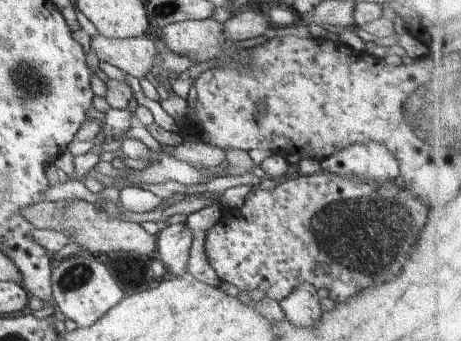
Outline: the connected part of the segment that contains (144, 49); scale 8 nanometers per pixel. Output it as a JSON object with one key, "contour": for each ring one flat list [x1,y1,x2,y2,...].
{"contour":[[102,34,91,37,90,51,92,55,107,61,129,73,136,79,144,79,152,67,159,61,156,43,145,35,135,38,107,38]]}

